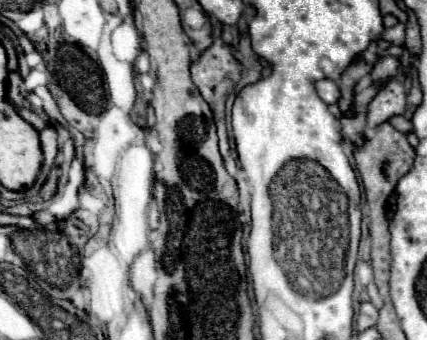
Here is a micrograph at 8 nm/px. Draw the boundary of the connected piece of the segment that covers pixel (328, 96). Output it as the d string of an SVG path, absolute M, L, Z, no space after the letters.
M321 80L317 82L317 92L319 92L319 98L325 102L325 104L337 104L339 98L341 98L341 92L339 92L339 86L331 80Z

